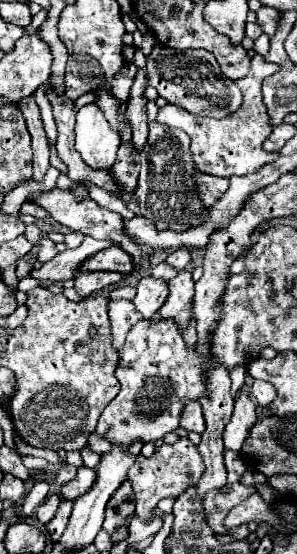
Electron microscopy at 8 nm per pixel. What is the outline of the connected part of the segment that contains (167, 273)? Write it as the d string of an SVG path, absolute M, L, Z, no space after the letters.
M166 262L158 264L158 266L152 270L152 276L154 276L154 278L166 278L166 280L170 280L170 278L176 276L176 274L178 274L178 270L174 270L174 266L170 266L170 264L166 264Z

